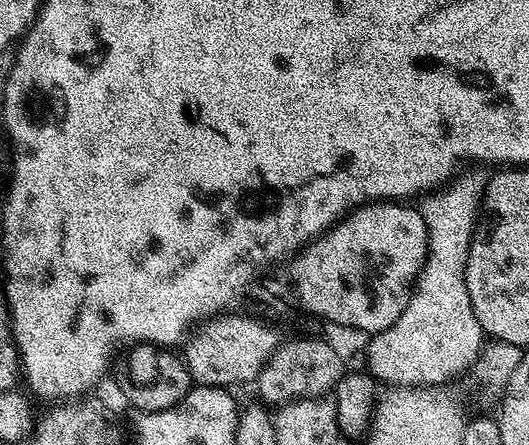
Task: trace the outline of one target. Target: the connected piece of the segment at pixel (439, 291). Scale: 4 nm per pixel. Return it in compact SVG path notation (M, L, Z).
M471 171L475 172L469 173L468 176L460 175L446 186L422 197L421 211L427 227L427 261L423 263L423 271L416 279L409 302L401 310L401 318L397 318L397 322L393 322L389 330L376 332L368 339L371 341L367 344L365 368L380 385L396 388L447 386L454 376L461 375L466 368L468 371L474 365L484 347L485 337L473 314L473 306L469 302L465 270L471 249L471 239L481 215L483 190L487 186L488 177L479 173L482 171Z

